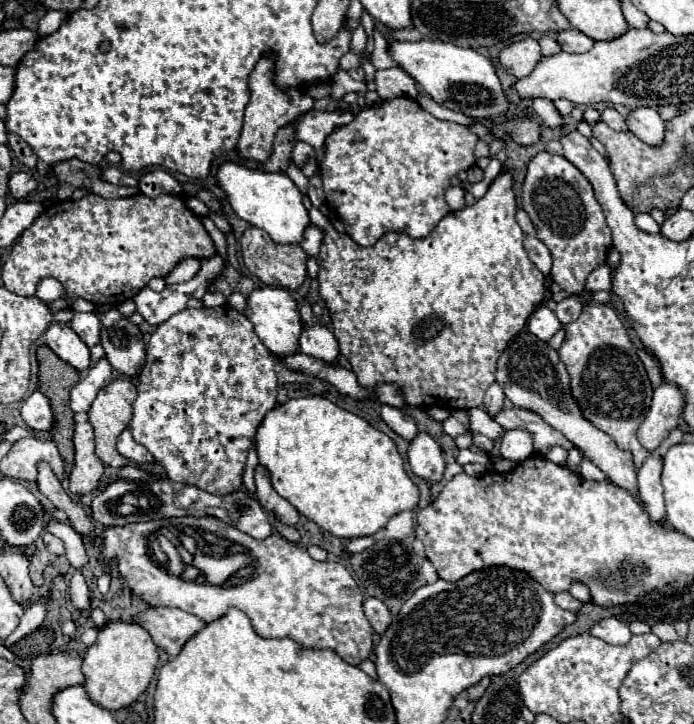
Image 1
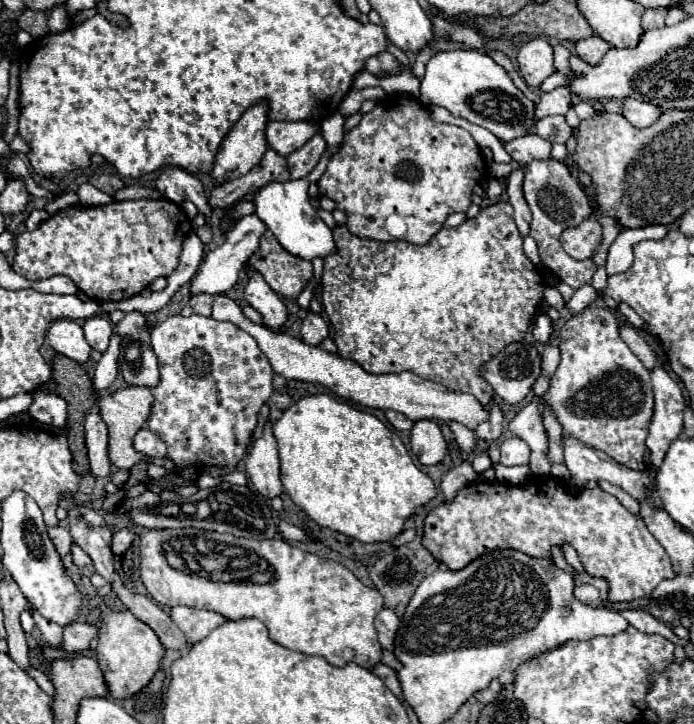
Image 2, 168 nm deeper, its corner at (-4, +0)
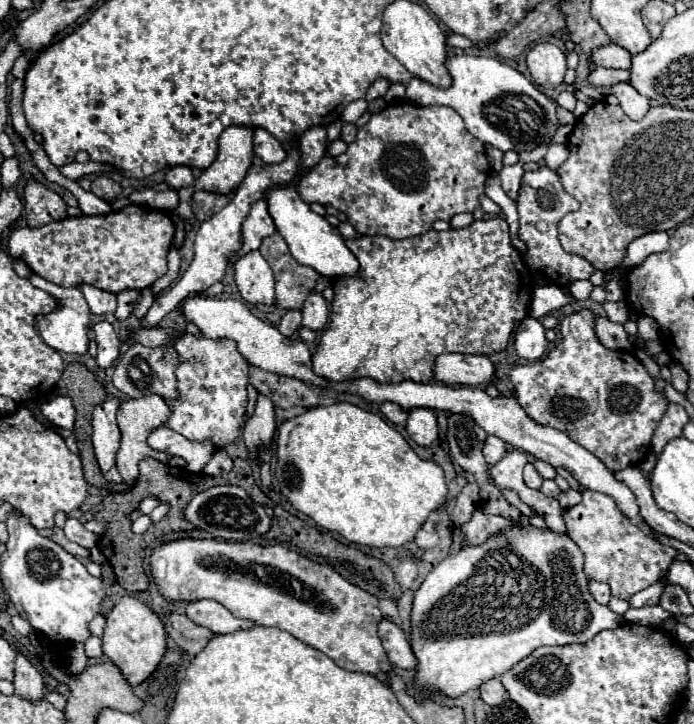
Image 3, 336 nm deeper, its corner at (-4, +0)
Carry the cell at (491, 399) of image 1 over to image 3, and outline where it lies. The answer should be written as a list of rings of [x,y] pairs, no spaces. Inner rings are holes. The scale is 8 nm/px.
[[[488,436],[488,440],[486,440],[482,452],[484,452],[486,462],[492,466],[492,464],[496,464],[496,462],[508,452],[508,448],[506,448],[506,442],[502,442],[500,438],[496,438],[496,436]]]

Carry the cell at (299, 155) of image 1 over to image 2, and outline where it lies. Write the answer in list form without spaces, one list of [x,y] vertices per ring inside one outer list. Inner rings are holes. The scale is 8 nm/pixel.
[[[316,134],[314,138],[310,138],[302,148],[294,150],[288,156],[290,176],[292,178],[304,178],[304,176],[308,176],[314,170],[314,166],[318,164],[318,160],[324,154],[324,150],[326,150],[326,140],[320,134]]]

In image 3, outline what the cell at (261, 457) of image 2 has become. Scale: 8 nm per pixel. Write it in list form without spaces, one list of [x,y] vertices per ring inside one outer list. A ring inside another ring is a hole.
[[[258,394],[254,414],[246,418],[244,428],[242,428],[242,436],[244,436],[244,442],[246,442],[248,450],[250,450],[252,460],[258,460],[256,458],[256,446],[260,446],[260,444],[270,446],[274,430],[276,430],[274,404],[264,394]]]

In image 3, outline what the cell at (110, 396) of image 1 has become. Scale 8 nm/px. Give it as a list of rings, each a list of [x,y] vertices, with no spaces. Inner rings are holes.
[[[152,394],[152,396],[142,396],[142,398],[128,398],[120,404],[120,410],[118,410],[118,426],[120,426],[120,432],[122,432],[122,442],[120,442],[120,450],[118,450],[118,456],[116,456],[116,468],[120,472],[120,476],[124,478],[126,484],[134,484],[136,480],[136,472],[138,472],[138,462],[142,458],[152,457],[164,464],[170,464],[170,466],[184,466],[184,460],[182,458],[176,458],[176,456],[170,456],[166,452],[158,452],[154,448],[148,446],[146,438],[148,434],[162,426],[166,420],[170,418],[170,406],[164,402],[164,398]]]

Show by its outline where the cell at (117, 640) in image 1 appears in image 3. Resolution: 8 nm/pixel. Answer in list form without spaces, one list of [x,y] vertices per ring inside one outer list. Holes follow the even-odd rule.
[[[122,596],[120,602],[106,614],[106,628],[104,628],[104,654],[110,662],[114,662],[130,686],[138,686],[144,682],[158,666],[166,652],[166,628],[158,614],[136,596]]]

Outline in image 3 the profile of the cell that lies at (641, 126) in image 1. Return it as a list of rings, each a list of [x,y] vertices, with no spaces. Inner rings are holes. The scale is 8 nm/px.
[[[618,82],[610,90],[620,100],[620,106],[628,118],[632,118],[632,120],[644,118],[644,114],[650,108],[650,100],[646,96],[642,96],[630,82]]]

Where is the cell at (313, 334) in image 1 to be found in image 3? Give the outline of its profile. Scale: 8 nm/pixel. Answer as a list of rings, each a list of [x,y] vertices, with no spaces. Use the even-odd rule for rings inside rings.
[[[310,292],[310,296],[306,298],[304,302],[304,308],[302,308],[302,326],[308,326],[312,330],[322,330],[324,324],[328,322],[328,302],[324,300],[322,294],[318,292]]]

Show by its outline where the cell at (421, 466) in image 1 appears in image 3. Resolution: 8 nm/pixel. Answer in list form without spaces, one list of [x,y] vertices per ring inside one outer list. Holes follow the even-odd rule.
[[[412,408],[408,412],[406,432],[416,444],[430,446],[438,438],[436,414],[430,408]]]

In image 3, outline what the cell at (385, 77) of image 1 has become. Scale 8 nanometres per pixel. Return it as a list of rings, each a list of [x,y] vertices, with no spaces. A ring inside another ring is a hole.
[[[354,100],[354,102],[350,102],[350,104],[344,108],[342,120],[354,124],[354,122],[366,112],[366,108],[368,108],[368,102],[366,102],[366,100]]]

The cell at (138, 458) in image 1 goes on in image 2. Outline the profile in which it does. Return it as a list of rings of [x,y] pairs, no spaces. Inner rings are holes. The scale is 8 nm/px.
[[[140,428],[134,436],[134,450],[138,450],[144,456],[150,458],[162,458],[166,456],[166,446],[162,440],[158,440],[148,428]]]

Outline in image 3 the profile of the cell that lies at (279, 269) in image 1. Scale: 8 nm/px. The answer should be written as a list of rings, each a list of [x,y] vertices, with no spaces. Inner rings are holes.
[[[278,232],[262,240],[260,254],[276,276],[276,306],[284,310],[302,310],[302,304],[314,290],[320,274],[314,268],[298,264]]]

